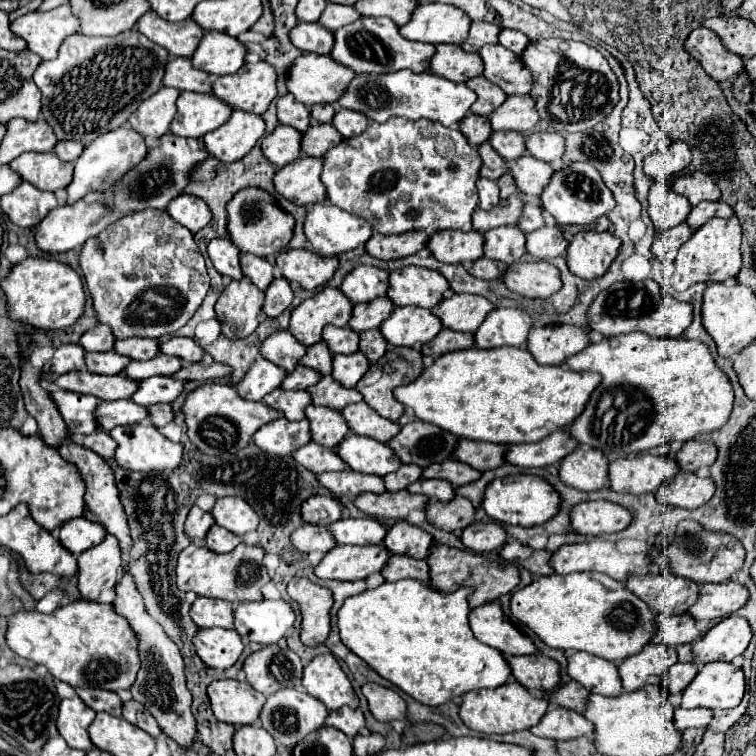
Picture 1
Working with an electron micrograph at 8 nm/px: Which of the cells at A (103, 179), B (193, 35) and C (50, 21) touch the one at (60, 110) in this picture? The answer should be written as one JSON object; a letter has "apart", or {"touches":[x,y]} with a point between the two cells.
{"A":{"touches":[105,132]},"B":{"touches":[153,41]},"C":{"touches":[59,46]}}

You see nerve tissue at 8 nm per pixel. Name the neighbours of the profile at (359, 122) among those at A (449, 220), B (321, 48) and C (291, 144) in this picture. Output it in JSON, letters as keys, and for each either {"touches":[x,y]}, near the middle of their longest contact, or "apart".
{"A":{"touches":[358,134]},"B":"apart","C":"apart"}

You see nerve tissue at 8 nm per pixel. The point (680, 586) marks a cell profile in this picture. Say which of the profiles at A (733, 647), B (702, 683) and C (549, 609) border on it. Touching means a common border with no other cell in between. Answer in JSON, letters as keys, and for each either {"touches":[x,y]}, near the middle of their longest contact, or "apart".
{"A":"apart","B":"apart","C":{"touches":[638,596]}}

